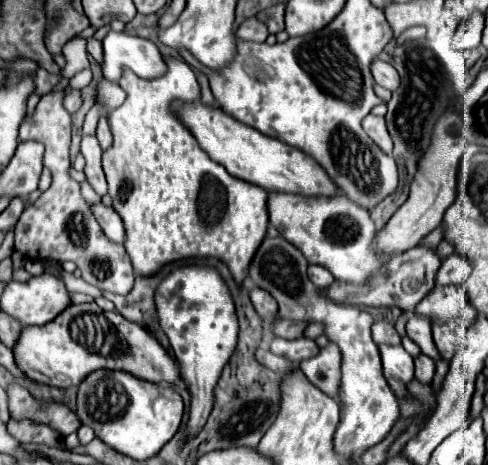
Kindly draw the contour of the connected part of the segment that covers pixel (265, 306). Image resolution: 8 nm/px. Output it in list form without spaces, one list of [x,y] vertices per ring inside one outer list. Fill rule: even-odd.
[[[252,288],[250,290],[250,300],[252,300],[256,312],[264,320],[272,320],[276,316],[276,302],[268,296],[268,292],[260,292],[260,288]]]

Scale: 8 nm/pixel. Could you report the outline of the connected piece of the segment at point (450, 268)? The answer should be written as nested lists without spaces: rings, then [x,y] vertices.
[[[454,252],[452,256],[444,258],[444,264],[440,266],[436,280],[438,284],[464,284],[470,278],[470,272],[472,272],[472,260],[468,260],[468,256]]]

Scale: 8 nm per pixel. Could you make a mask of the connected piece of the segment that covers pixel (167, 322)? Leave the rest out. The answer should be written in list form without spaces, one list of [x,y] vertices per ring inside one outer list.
[[[180,266],[172,270],[154,294],[158,324],[170,340],[174,356],[180,364],[182,380],[192,394],[188,434],[196,436],[204,426],[212,406],[214,388],[238,344],[238,316],[230,288],[220,272],[212,266]]]

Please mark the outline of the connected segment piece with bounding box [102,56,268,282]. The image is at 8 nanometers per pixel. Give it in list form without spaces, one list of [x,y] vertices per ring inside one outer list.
[[[164,56],[164,62],[168,68],[166,74],[154,80],[140,80],[131,70],[124,68],[120,86],[126,92],[126,100],[108,114],[114,142],[102,154],[102,168],[108,180],[108,194],[112,196],[114,210],[124,220],[124,248],[132,260],[134,272],[158,272],[166,262],[190,256],[216,256],[228,264],[234,280],[242,282],[248,260],[252,260],[256,244],[260,244],[266,234],[268,192],[228,176],[228,172],[200,148],[194,134],[184,126],[172,108],[176,100],[200,100],[196,74],[184,60]]]

